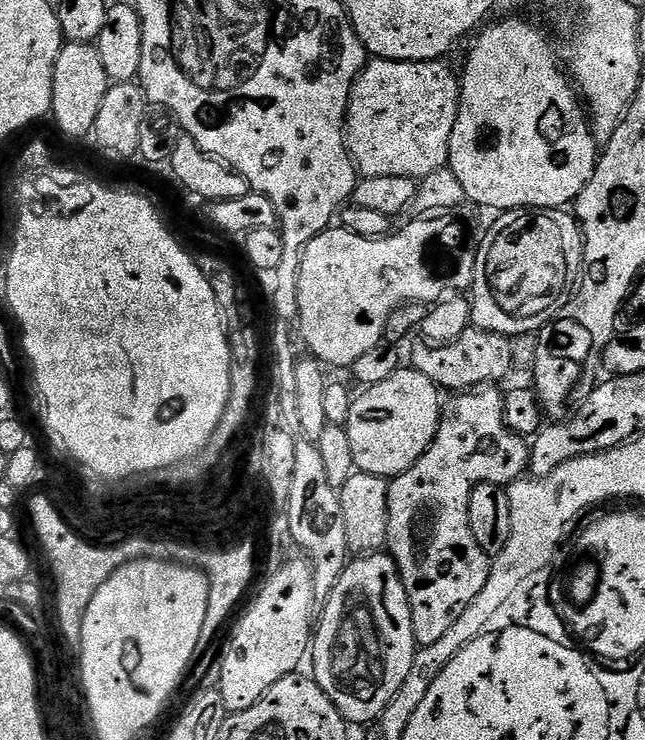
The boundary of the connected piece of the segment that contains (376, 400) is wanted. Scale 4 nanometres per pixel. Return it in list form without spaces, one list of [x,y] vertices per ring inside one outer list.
[[[401,366],[386,382],[364,388],[353,399],[350,418],[346,425],[354,462],[361,472],[391,478],[400,476],[432,445],[440,425],[442,411],[441,389],[426,374],[411,366]]]

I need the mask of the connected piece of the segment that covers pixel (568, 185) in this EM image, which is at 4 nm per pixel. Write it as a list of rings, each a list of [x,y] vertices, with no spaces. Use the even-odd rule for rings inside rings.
[[[519,15],[509,16],[512,16],[509,20],[489,23],[475,37],[476,45],[464,64],[464,76],[462,72],[459,77],[458,118],[454,122],[454,134],[450,134],[448,167],[454,178],[458,178],[462,190],[466,190],[466,198],[480,208],[500,208],[496,210],[501,213],[560,210],[575,201],[594,174],[598,159],[596,137],[592,134],[590,117],[582,107],[581,97],[562,67],[557,49],[556,52],[552,49],[547,34],[538,25],[519,20],[516,17]]]

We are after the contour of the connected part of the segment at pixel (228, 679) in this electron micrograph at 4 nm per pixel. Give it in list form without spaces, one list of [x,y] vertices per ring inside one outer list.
[[[289,559],[270,576],[256,601],[233,626],[232,637],[225,642],[224,653],[218,657],[221,666],[218,691],[229,713],[250,710],[274,682],[282,682],[282,678],[293,675],[309,655],[318,601],[312,568],[307,559],[299,559]]]

